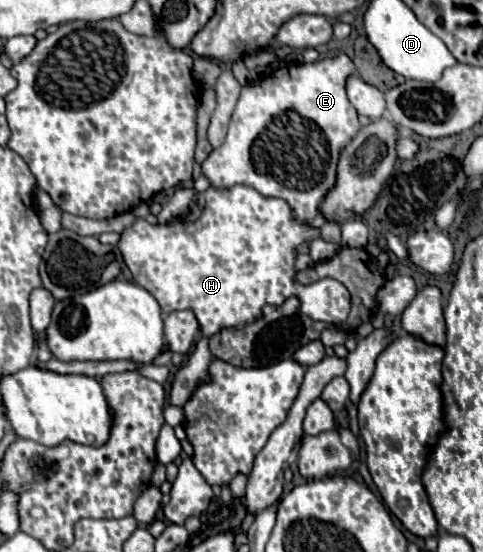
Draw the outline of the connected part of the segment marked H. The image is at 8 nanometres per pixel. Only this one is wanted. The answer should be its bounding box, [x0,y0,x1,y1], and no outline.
[118,185,350,337]

